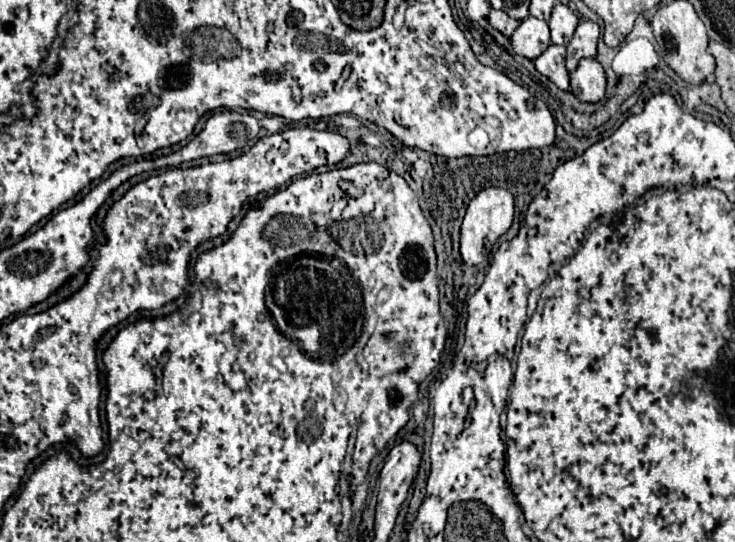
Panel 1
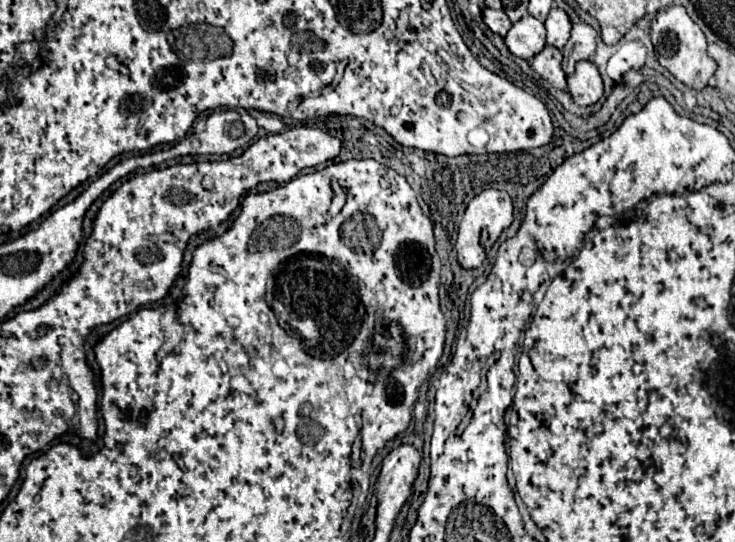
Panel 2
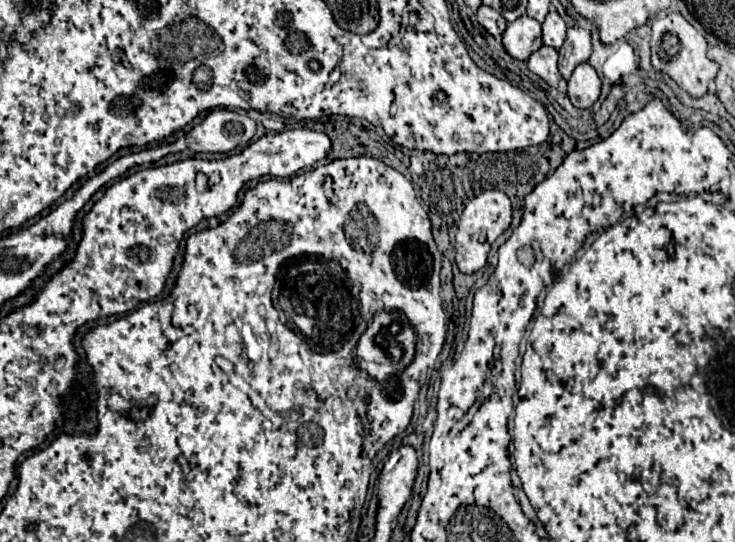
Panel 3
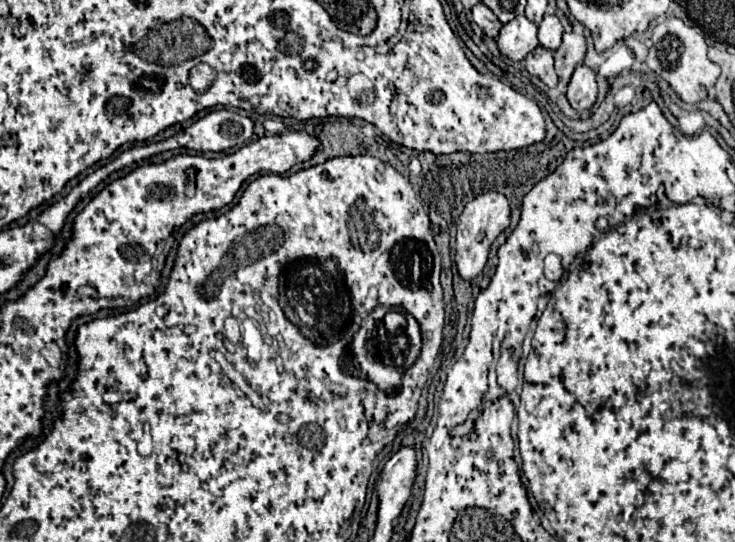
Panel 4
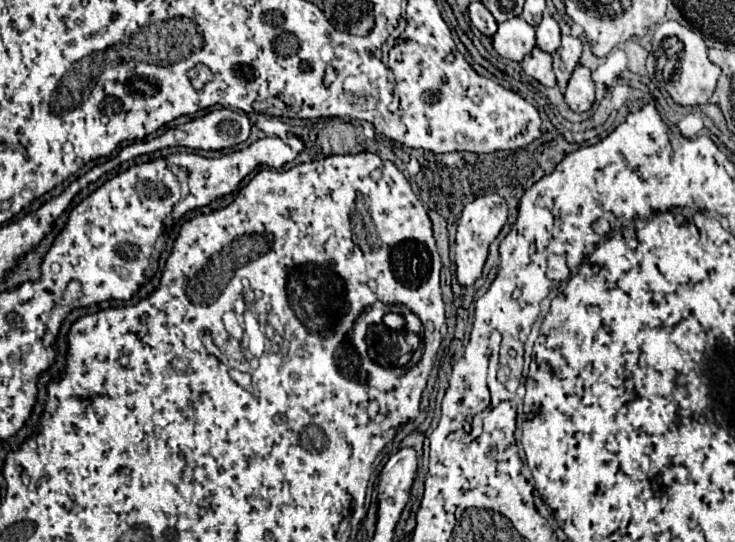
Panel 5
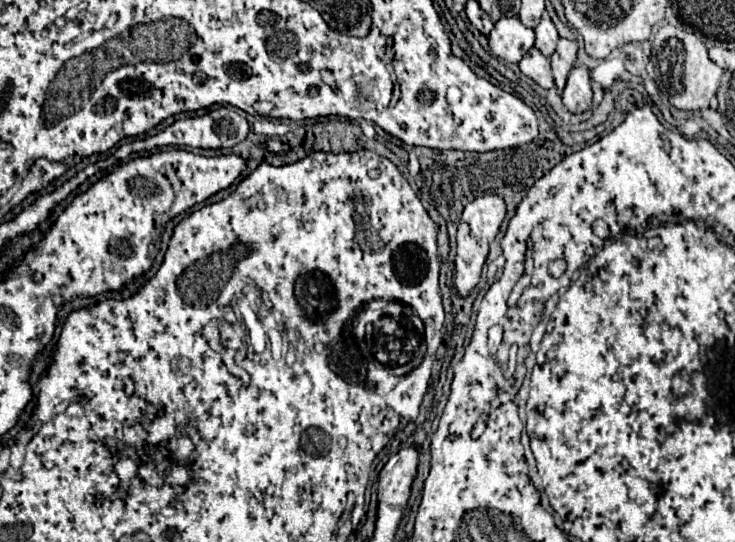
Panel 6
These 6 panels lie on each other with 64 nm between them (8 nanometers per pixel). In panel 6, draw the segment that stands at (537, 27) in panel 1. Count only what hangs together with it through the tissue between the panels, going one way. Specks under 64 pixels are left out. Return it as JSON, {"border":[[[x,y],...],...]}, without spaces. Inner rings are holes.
{"border":[[[504,18],[494,24],[488,34],[488,44],[496,58],[520,62],[520,58],[534,46],[534,30],[526,28],[518,18]]]}

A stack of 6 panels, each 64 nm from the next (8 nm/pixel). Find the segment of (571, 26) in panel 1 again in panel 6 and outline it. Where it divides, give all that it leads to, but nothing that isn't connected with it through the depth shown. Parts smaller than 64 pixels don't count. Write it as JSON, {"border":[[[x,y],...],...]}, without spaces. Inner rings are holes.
{"border":[[[544,14],[540,24],[536,26],[536,48],[544,54],[544,56],[552,56],[552,52],[556,50],[556,42],[558,42],[558,32],[556,32],[556,26],[552,24],[550,16]]]}

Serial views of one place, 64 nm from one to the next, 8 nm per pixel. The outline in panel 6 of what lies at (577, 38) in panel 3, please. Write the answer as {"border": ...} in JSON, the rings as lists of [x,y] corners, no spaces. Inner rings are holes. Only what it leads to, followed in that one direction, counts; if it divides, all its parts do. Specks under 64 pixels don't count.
{"border":[[[560,38],[556,52],[550,56],[552,62],[552,74],[554,74],[554,84],[556,88],[562,92],[564,84],[566,84],[566,76],[568,72],[574,68],[576,64],[576,52],[578,52],[578,44]]]}

